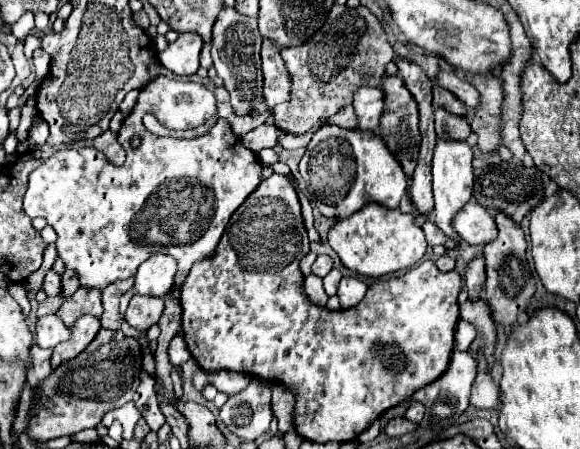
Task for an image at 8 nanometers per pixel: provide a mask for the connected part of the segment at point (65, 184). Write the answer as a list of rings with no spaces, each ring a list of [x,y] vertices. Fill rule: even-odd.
[[[143,90],[133,112],[123,120],[119,130],[119,144],[127,152],[125,164],[111,164],[105,154],[93,146],[81,150],[57,150],[39,168],[35,168],[29,178],[29,188],[25,192],[25,212],[29,218],[45,218],[47,224],[55,228],[57,252],[65,262],[65,268],[77,272],[79,284],[83,288],[105,290],[115,280],[135,276],[139,264],[157,252],[169,254],[177,260],[174,282],[175,286],[181,286],[191,266],[215,252],[231,214],[261,182],[261,164],[257,162],[257,156],[249,152],[237,136],[231,134],[227,120],[219,118],[205,136],[193,140],[157,138],[141,122],[141,98]],[[133,136],[141,136],[141,146],[135,150],[129,146]]]

